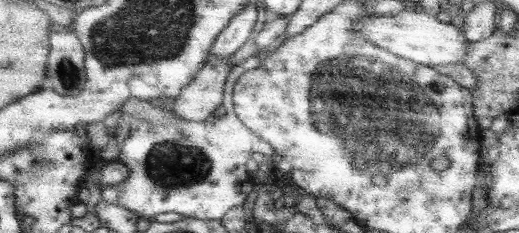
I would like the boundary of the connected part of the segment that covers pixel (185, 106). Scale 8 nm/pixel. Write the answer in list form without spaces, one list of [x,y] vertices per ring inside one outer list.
[[[210,57],[206,67],[196,75],[196,79],[182,91],[182,95],[166,103],[164,107],[172,109],[184,121],[210,121],[214,119],[214,111],[222,107],[226,79],[230,77],[234,65],[228,61],[220,61]]]

